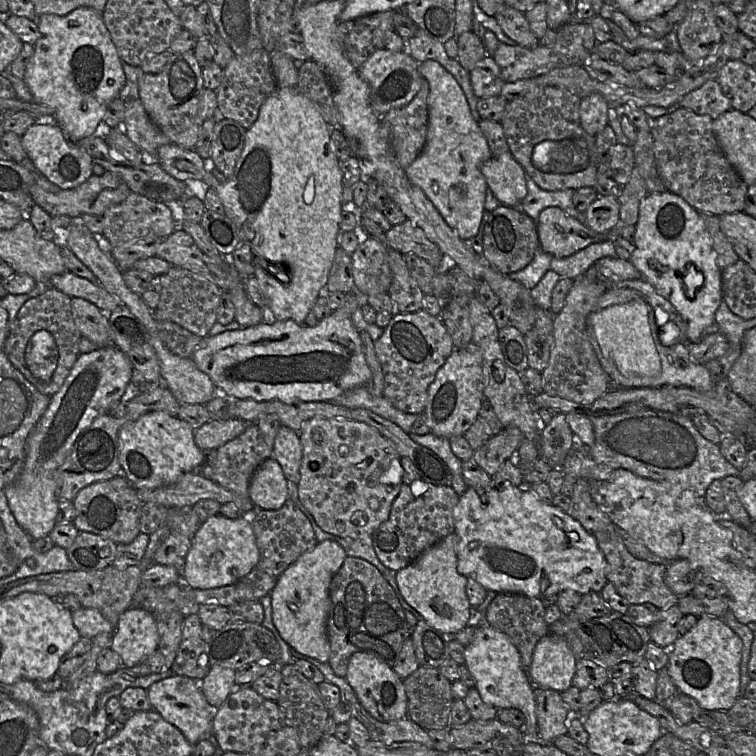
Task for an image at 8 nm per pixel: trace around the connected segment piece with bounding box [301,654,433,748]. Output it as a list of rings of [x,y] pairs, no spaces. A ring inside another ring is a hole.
[[[302,655],[306,660],[315,665],[324,675],[325,680],[336,685],[341,692],[341,703],[349,705],[351,716],[359,720],[368,730],[370,740],[381,741],[386,744],[396,742],[417,742],[427,748],[433,748],[428,731],[420,727],[408,717],[400,720],[382,722],[372,717],[361,705],[353,688],[345,678],[337,676],[329,663],[320,662],[314,658]]]

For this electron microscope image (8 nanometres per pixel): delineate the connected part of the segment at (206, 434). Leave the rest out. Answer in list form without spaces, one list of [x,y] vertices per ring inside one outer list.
[[[212,417],[207,423],[203,424],[201,427],[197,428],[194,432],[194,440],[197,446],[203,451],[211,451],[219,448],[228,441],[241,435],[248,424],[255,423],[245,423],[238,419],[227,419],[227,418],[217,418]]]

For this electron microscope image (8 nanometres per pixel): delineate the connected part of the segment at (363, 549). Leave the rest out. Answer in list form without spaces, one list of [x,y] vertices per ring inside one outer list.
[[[303,504],[300,505],[300,507],[298,508],[304,513],[304,515],[310,521],[318,543],[325,540],[337,542],[339,545],[343,547],[348,556],[362,558],[368,561],[369,563],[374,565],[381,572],[384,578],[388,581],[388,574],[390,574],[391,569],[383,565],[377,557],[373,547],[372,535],[365,536],[360,539],[350,539],[326,533],[319,527],[312,514]]]

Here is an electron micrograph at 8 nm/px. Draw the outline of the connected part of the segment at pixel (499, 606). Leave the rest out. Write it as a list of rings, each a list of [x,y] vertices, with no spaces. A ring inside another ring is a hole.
[[[498,593],[485,610],[484,618],[494,628],[505,633],[516,646],[523,666],[523,670],[529,678],[529,668],[537,643],[549,633],[549,625],[546,623],[546,606],[539,597],[528,597],[517,593]]]

